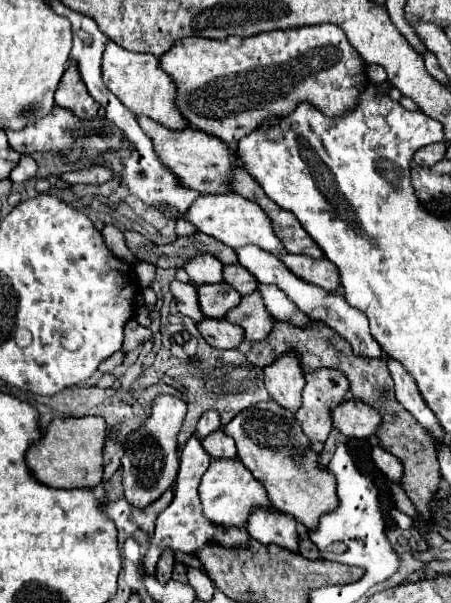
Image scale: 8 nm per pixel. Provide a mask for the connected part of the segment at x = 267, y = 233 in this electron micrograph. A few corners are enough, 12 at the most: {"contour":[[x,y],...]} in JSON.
{"contour":[[203,194],[185,220],[231,248],[285,252],[259,204]]}

